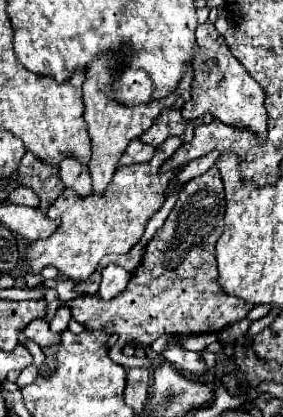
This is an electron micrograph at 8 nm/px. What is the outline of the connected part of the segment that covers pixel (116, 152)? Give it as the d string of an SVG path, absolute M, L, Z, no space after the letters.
M98 56L98 60L92 60L88 64L86 70L86 82L84 82L84 120L88 122L88 132L92 138L92 160L90 160L90 176L92 176L92 186L94 192L102 192L102 188L108 186L108 182L112 180L116 168L118 168L118 160L124 154L128 142L132 138L138 138L146 128L150 128L150 124L160 116L160 112L164 108L170 108L181 93L191 94L191 83L193 80L193 70L187 65L186 71L179 82L178 90L173 94L160 100L152 100L150 104L138 104L138 106L124 106L118 104L118 100L114 100L110 94L106 94L106 84L110 84L110 80L114 80L114 68L118 62L118 56L114 56L114 60L110 60L110 56Z

